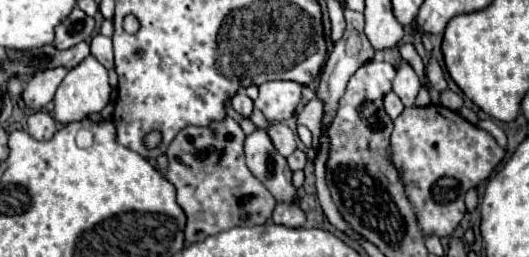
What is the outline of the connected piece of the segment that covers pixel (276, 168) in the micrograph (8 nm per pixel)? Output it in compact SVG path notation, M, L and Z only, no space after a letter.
M256 129L246 135L244 153L248 169L276 197L276 201L292 201L296 197L290 183L292 171L288 169L286 159L274 149L264 129Z

